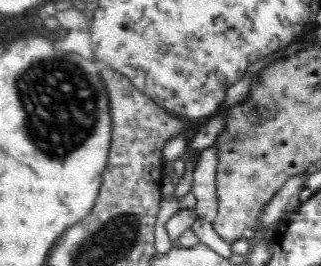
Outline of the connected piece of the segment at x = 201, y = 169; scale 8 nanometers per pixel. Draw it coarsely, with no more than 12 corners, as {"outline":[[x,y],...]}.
{"outline":[[217,146],[200,153],[193,173],[193,210],[217,217]]}

